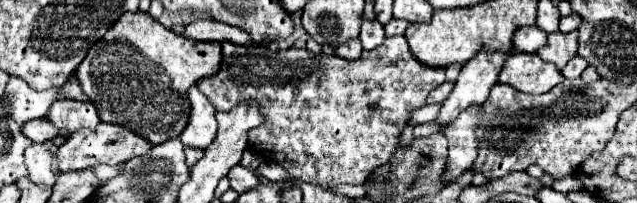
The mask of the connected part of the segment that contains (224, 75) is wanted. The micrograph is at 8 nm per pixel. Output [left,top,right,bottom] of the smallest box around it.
[196,35,446,185]

